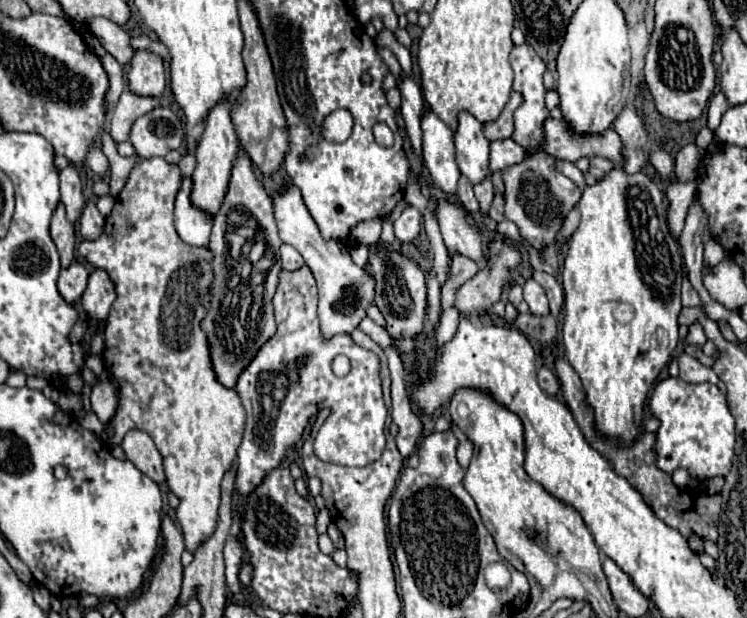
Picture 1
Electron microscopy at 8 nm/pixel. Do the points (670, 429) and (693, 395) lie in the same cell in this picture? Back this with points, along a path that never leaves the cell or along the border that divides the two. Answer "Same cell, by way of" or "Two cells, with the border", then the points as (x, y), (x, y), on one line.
Same cell, by way of (687, 416)

